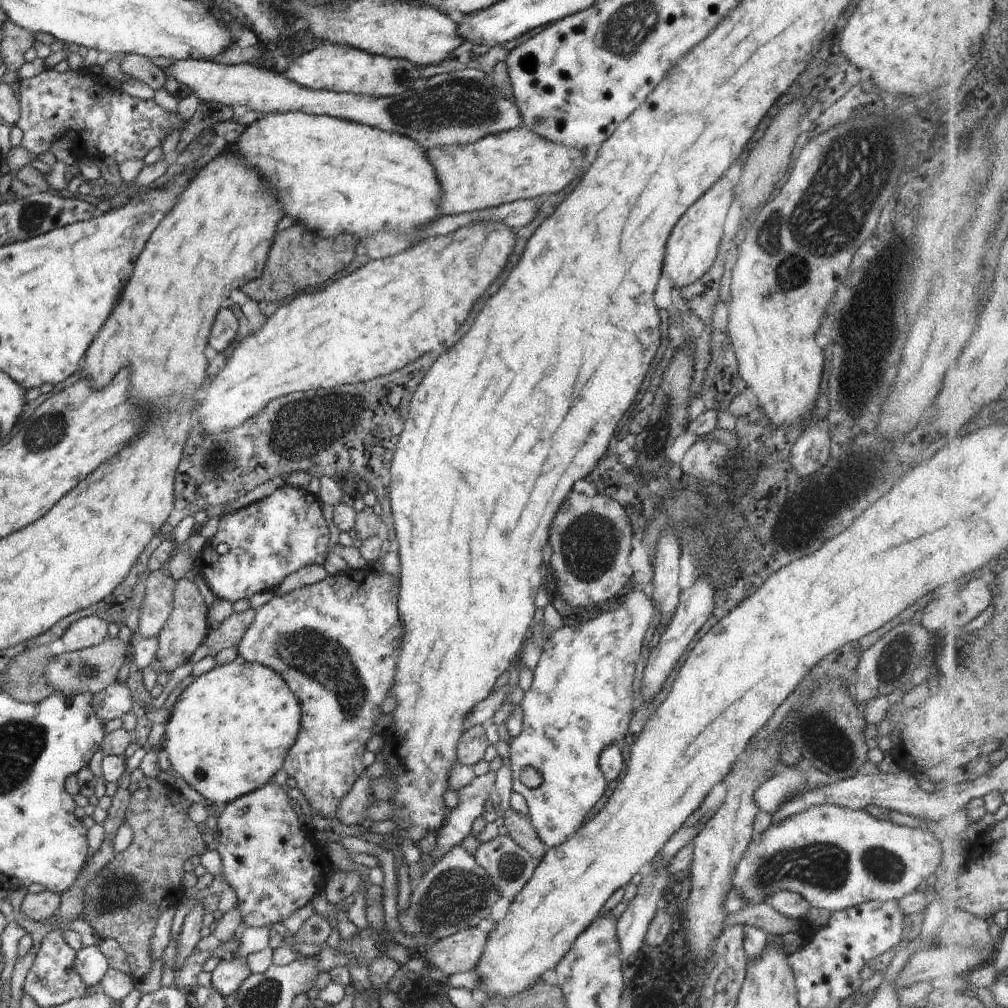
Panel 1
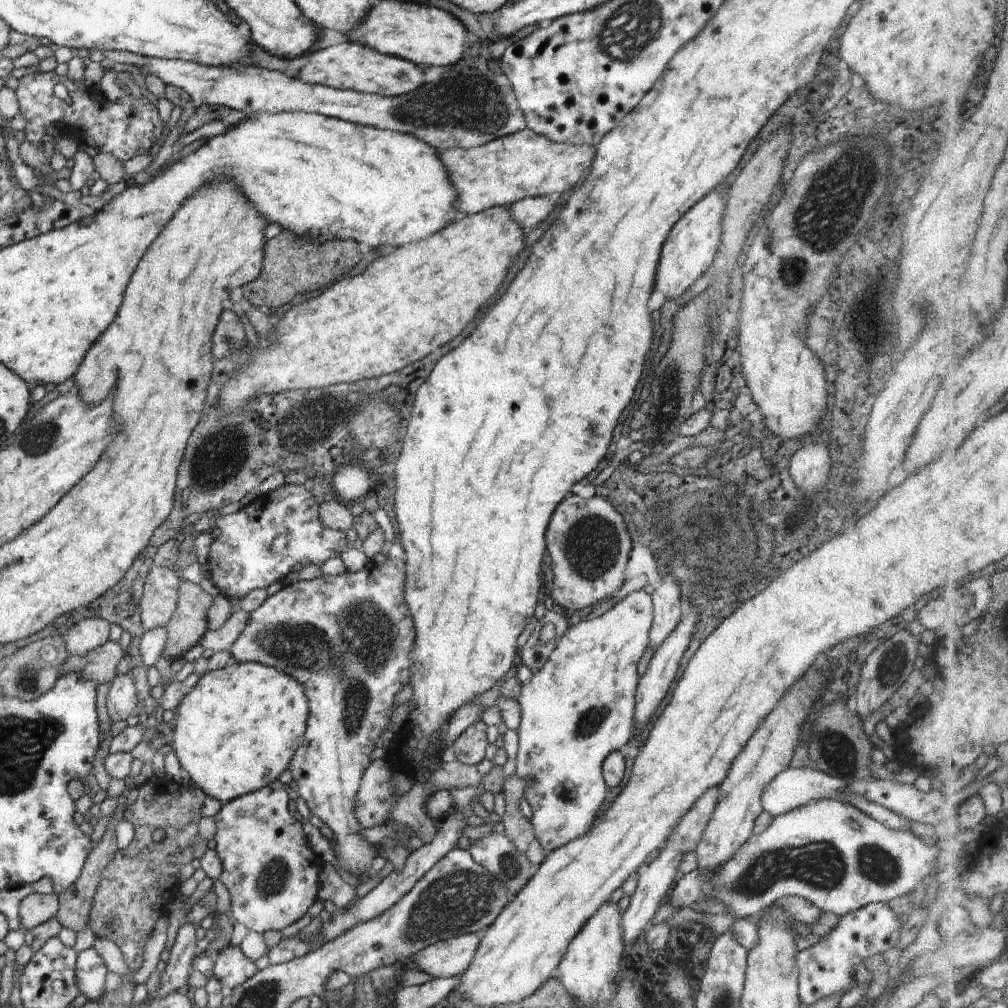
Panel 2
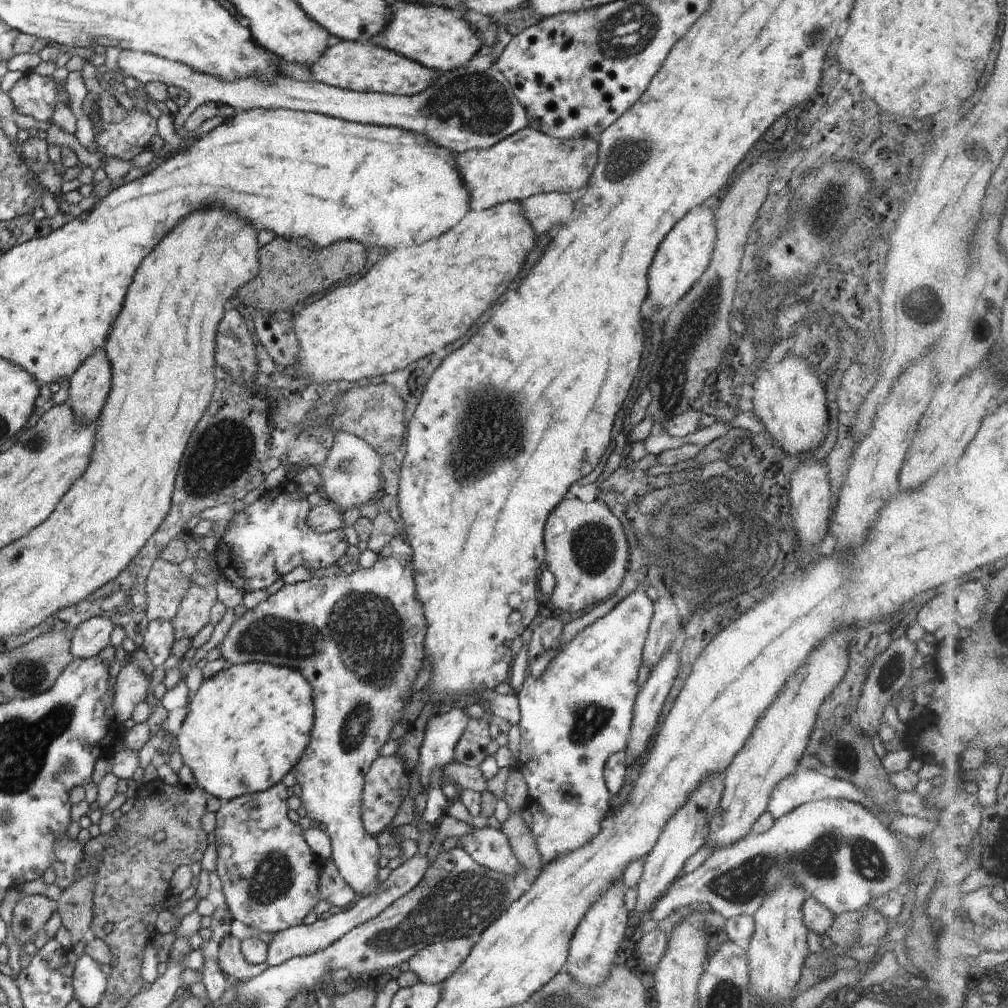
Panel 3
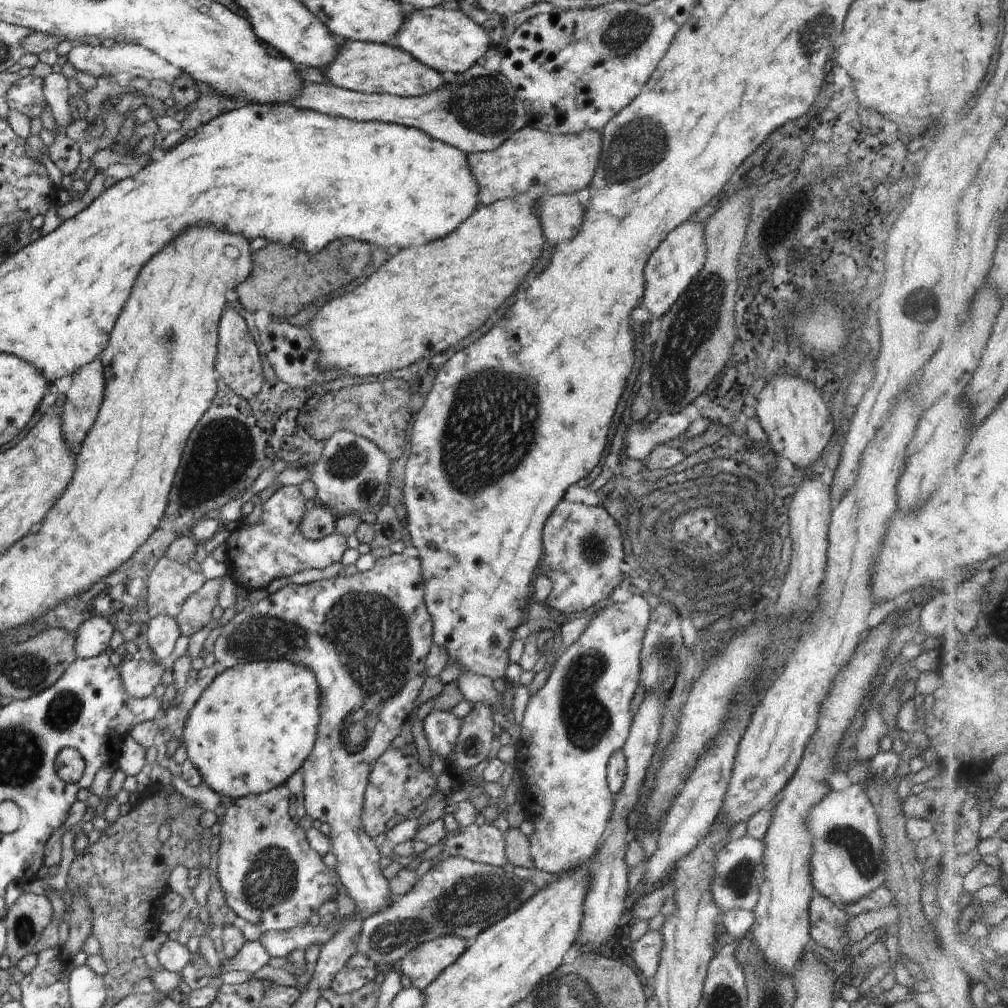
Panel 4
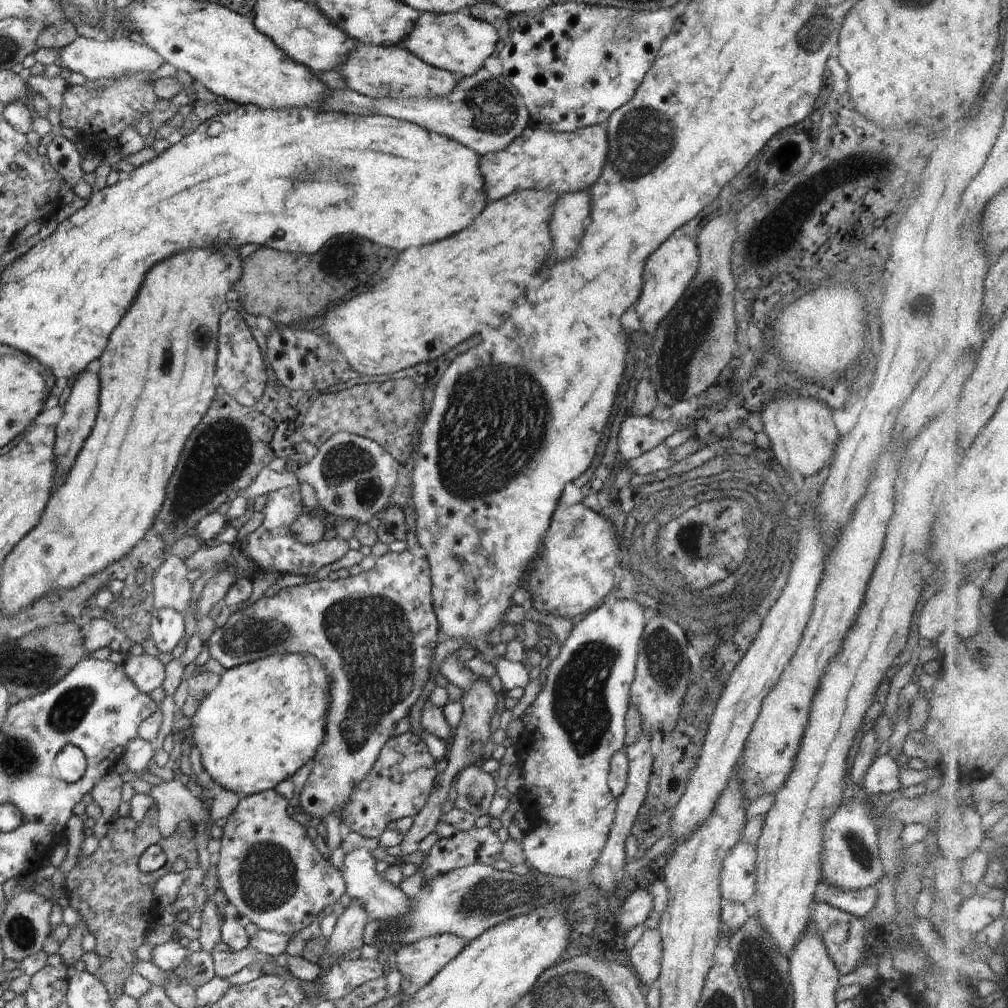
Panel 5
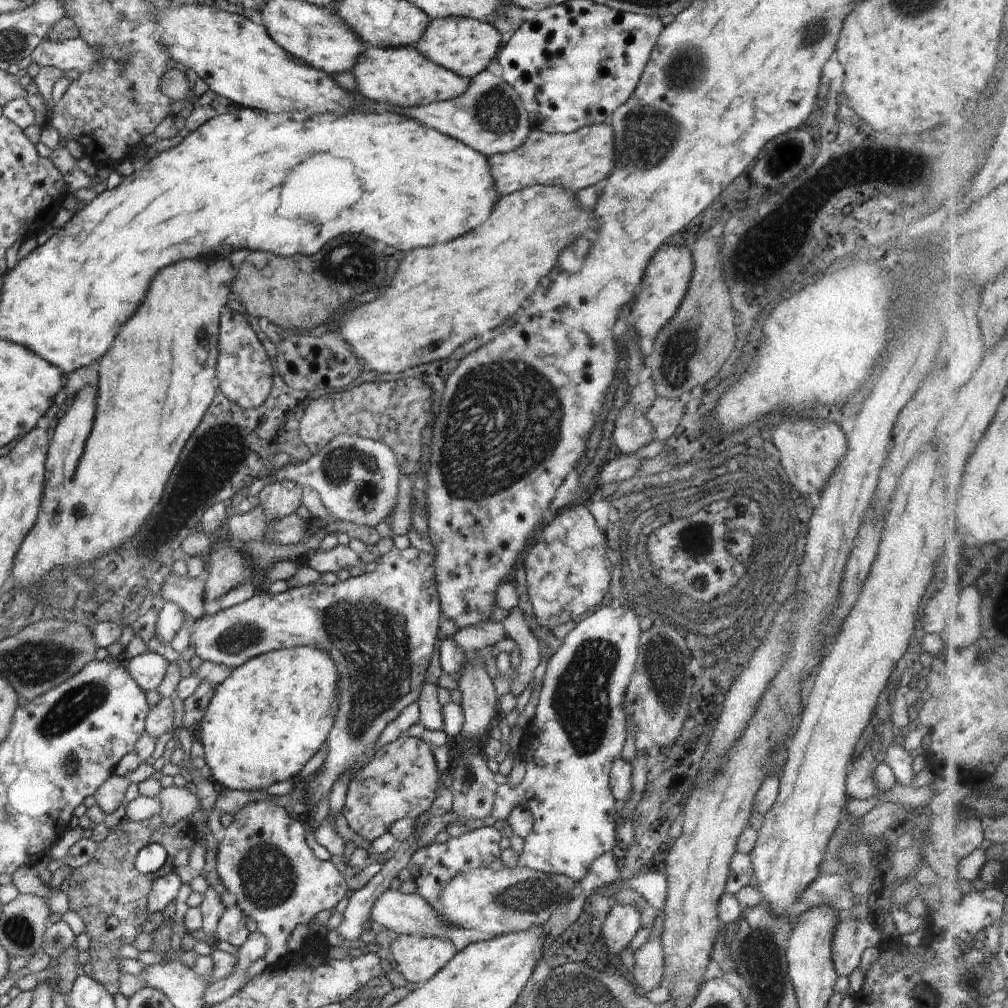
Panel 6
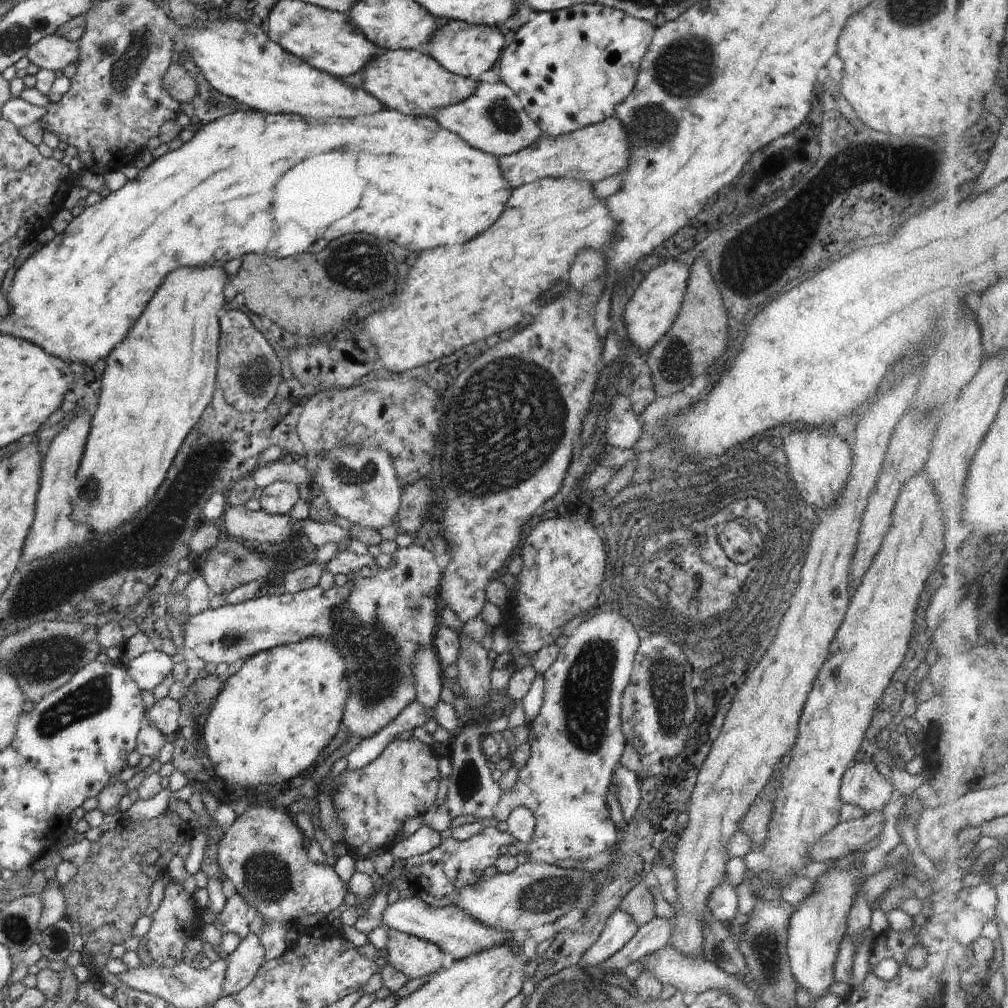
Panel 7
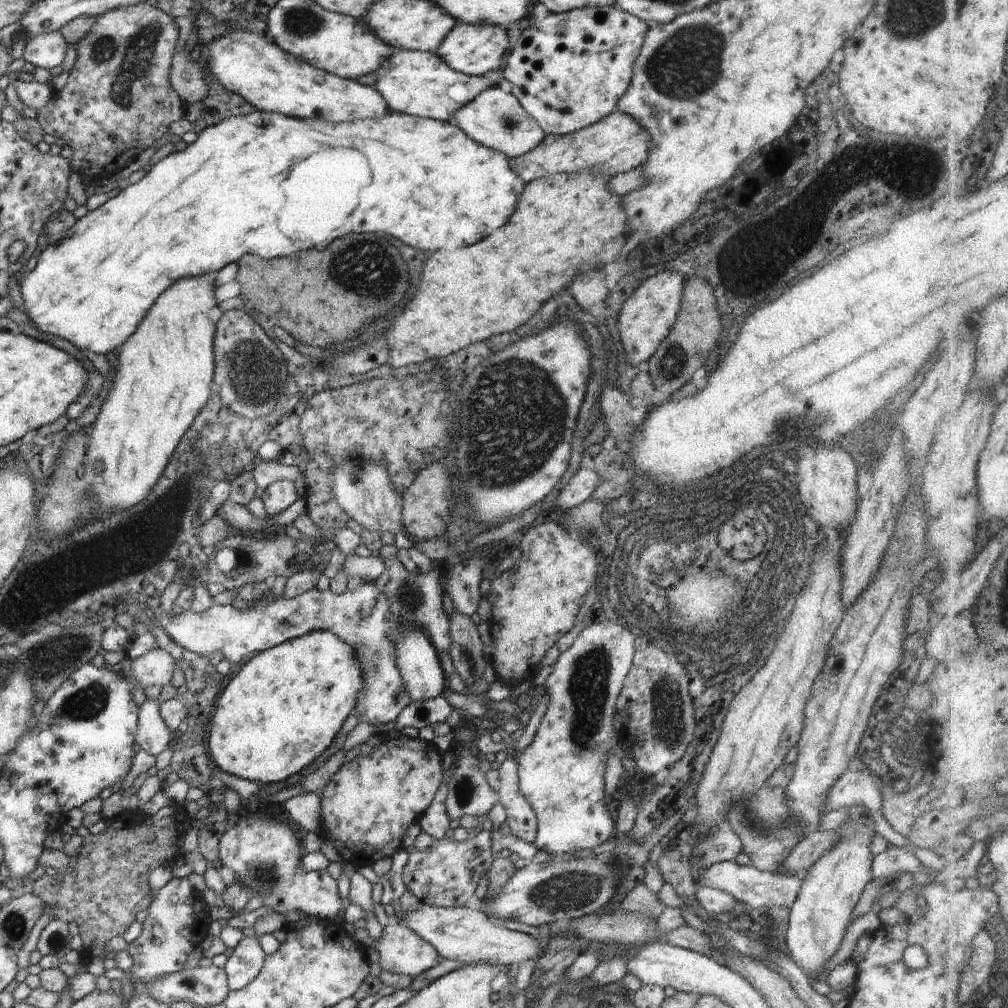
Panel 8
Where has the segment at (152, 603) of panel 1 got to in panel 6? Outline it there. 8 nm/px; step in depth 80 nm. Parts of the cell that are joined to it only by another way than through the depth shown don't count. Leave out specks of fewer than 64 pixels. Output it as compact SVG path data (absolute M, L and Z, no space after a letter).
M172 571L165 578L161 593L165 602L176 603L192 618L198 619L205 614L204 604L207 602L204 590L205 581L198 572L190 576L178 576Z

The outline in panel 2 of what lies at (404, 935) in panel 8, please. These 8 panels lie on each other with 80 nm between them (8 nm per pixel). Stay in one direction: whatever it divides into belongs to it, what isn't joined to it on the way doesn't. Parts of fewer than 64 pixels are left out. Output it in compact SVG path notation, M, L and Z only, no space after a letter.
M469 933L439 941L415 953L412 962L434 979L458 977L471 966L480 940L477 934Z

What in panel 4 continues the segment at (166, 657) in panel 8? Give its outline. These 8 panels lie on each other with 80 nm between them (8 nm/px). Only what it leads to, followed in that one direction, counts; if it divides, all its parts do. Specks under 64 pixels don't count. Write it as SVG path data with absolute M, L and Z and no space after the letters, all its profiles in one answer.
M136 656L126 657L118 669L129 698L139 699L153 696L164 670L160 662L151 663Z

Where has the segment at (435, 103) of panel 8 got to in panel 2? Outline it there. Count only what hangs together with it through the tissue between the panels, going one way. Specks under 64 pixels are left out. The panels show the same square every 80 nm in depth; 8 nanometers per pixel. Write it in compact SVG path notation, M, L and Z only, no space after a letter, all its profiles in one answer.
M352 41L314 51L298 78L308 84L321 84L337 89L350 89L361 93L397 97L411 93L424 84L423 67L409 60L387 55Z

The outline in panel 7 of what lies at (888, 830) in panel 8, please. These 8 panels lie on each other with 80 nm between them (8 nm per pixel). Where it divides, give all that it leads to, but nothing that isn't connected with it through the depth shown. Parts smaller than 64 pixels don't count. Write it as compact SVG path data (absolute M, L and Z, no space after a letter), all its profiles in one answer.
M876 761L853 763L845 772L839 790L840 798L844 803L860 806L866 814L872 811L882 811L886 804L897 797L897 790L894 785L883 778L875 764Z

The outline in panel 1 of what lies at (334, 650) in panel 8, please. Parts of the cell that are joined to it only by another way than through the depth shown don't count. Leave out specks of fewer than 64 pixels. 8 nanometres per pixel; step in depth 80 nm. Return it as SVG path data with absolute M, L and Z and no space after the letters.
M241 659L218 666L188 686L171 710L162 749L168 754L176 776L182 777L198 796L214 805L228 805L267 783L282 769L286 752L300 733L300 702L274 670Z

